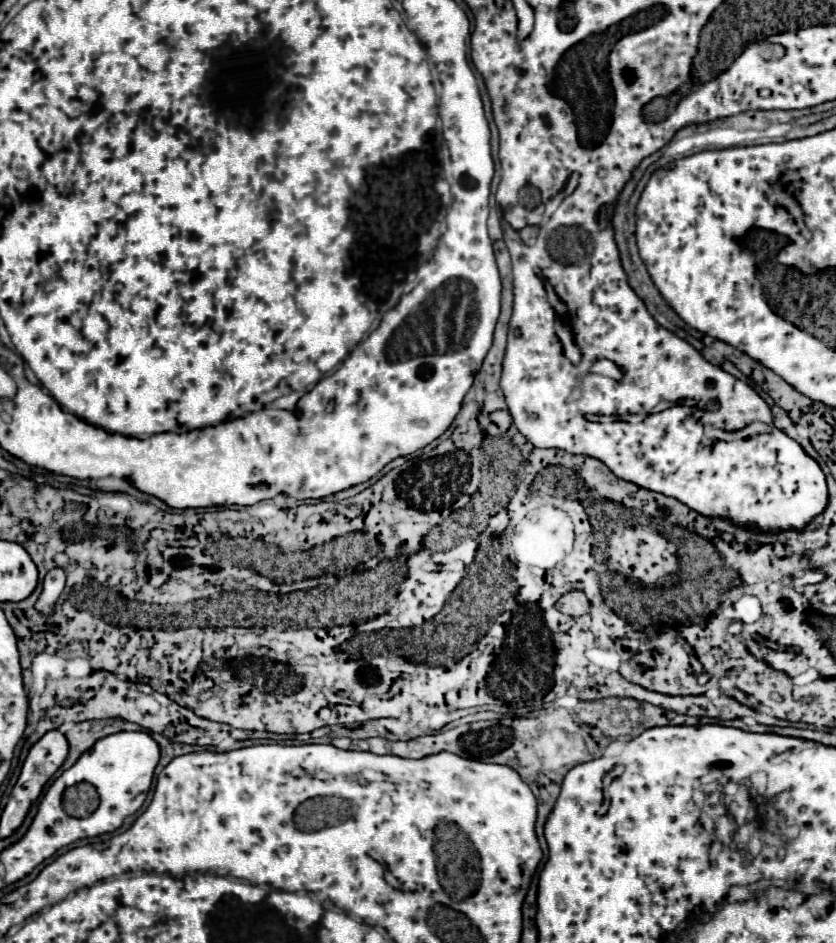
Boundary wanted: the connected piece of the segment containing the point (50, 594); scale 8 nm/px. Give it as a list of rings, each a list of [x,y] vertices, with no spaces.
[[[52,568],[46,578],[44,578],[44,588],[42,588],[42,594],[36,602],[36,608],[42,612],[42,614],[50,614],[54,610],[54,604],[64,588],[64,582],[66,582],[66,576],[64,576],[64,570],[62,568]]]

